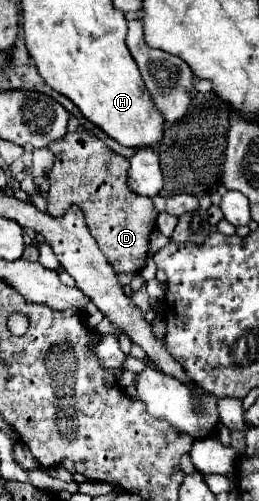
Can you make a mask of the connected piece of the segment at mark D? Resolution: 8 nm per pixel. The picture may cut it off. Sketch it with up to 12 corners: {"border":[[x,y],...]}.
{"border":[[70,115],[48,147],[48,213],[78,205],[116,273],[148,259],[158,211],[128,159]]}

